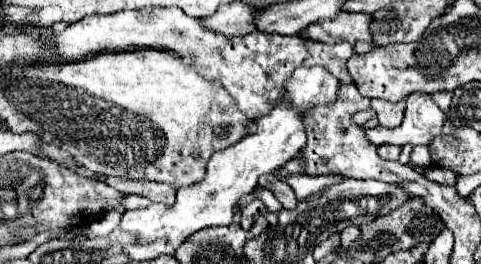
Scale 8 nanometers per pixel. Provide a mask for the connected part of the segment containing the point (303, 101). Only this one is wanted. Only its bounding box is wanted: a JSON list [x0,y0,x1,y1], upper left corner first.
[120,66,338,248]

